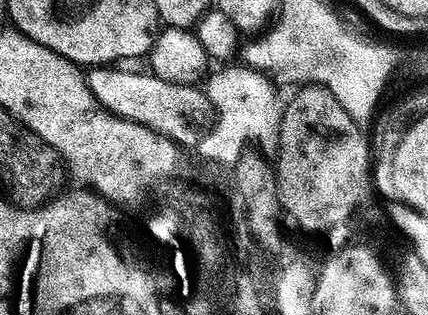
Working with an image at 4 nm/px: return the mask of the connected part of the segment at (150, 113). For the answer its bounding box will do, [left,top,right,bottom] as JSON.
[86,64,214,148]

